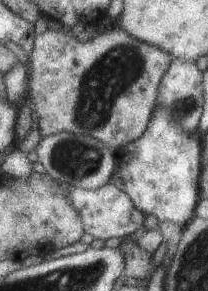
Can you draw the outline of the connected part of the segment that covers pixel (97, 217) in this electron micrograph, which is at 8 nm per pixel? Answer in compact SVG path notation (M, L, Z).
M110 182L94 191L66 186L63 188L71 205L78 211L83 224L83 232L90 234L93 238L100 238L104 241L108 238L128 237L144 222L145 214L136 210L128 195Z

